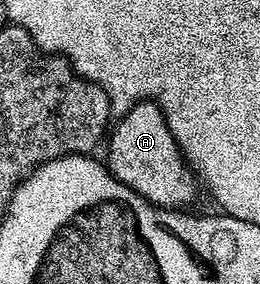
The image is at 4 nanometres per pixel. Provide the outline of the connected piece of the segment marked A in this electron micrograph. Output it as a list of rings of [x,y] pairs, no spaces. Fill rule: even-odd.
[[[150,101],[135,103],[125,114],[118,116],[116,123],[119,124],[110,128],[109,138],[106,140],[107,170],[126,187],[133,189],[141,198],[148,199],[156,207],[190,208],[190,203],[195,199],[197,179],[179,152],[179,146],[169,133],[169,127],[158,105]]]

